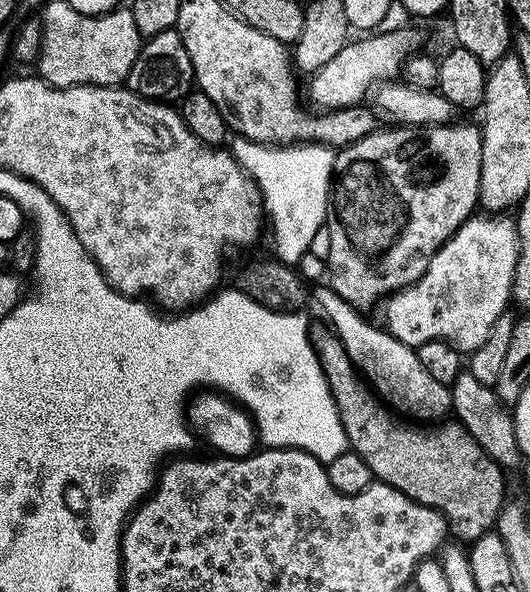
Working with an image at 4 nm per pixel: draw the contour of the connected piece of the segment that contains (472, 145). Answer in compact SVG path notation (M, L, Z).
M437 124L416 130L411 126L395 126L392 132L376 130L370 132L365 138L340 148L335 154L337 165L333 173L331 195L327 197L327 219L325 221L325 237L327 236L327 277L326 283L330 288L340 295L345 302L352 304L355 309L366 310L371 308L379 299L390 297L392 294L415 284L425 274L433 254L444 244L451 235L471 219L479 202L479 183L481 182L481 142L483 133L478 127L471 124Z

